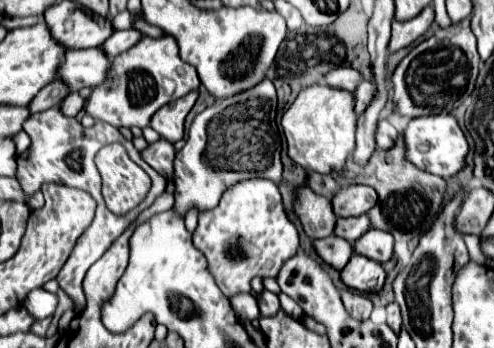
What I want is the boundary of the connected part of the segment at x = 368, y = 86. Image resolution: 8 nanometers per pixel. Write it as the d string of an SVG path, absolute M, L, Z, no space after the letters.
M363 80L357 88L355 88L355 112L357 114L361 114L365 108L367 108L367 104L371 102L371 98L373 98L373 82L367 82L367 80Z

